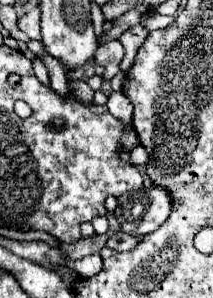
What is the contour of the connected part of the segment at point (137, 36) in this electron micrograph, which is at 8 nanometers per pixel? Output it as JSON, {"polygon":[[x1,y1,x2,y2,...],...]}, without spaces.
{"polygon":[[138,22,136,26,128,28,128,30,120,36,120,42,122,42,122,46,124,46,124,58,122,58,122,62,120,62,120,70,122,70,124,74,130,70,132,62,134,62,134,56,136,56,138,48,144,44,144,40,148,38,148,34,150,34,150,32,146,30,146,26,144,26,142,22]]}

